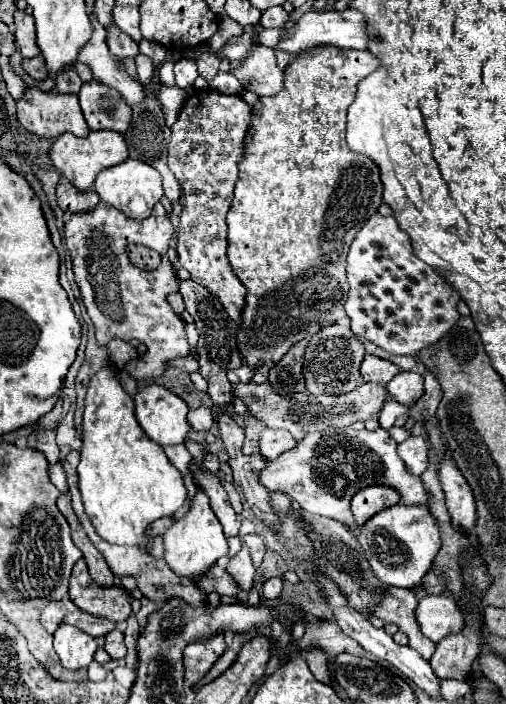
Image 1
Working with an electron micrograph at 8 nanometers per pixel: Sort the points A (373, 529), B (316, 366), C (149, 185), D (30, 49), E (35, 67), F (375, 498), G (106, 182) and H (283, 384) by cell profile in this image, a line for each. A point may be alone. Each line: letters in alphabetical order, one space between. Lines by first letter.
A
B
C G
D
E
F
H

